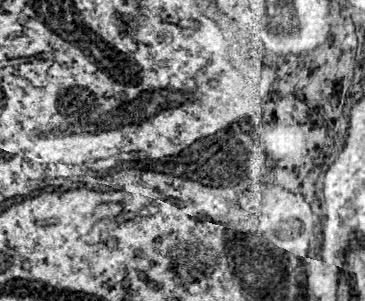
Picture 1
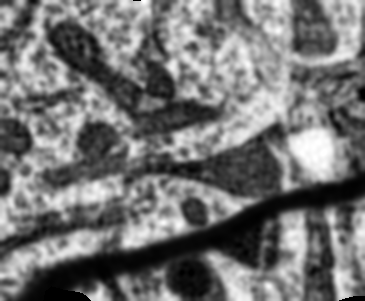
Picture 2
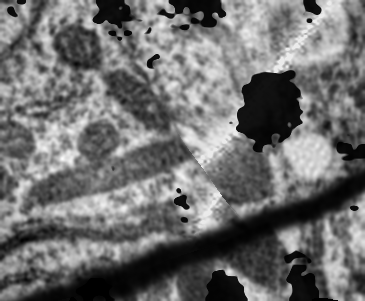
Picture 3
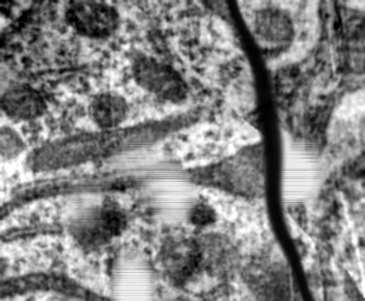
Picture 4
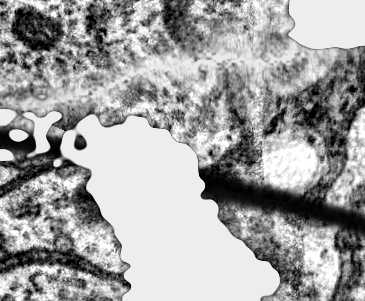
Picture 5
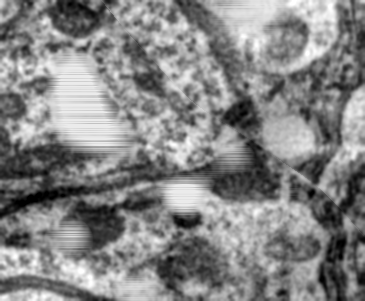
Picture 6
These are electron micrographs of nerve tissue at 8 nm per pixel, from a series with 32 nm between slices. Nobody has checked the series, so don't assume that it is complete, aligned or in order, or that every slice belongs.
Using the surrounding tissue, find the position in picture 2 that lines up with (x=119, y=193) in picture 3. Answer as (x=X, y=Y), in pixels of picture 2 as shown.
(x=112, y=180)

